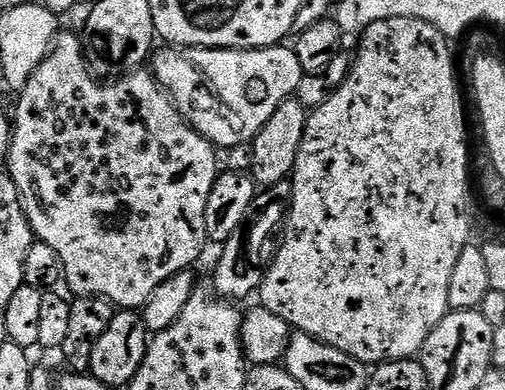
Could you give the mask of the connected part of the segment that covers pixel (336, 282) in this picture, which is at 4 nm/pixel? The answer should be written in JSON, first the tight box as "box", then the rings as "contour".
{"box":[259,18,473,364],"contour":[[[392,18],[391,20],[379,20],[371,24],[360,35],[361,47],[357,50],[357,59],[353,62],[353,71],[345,78],[345,83],[334,89],[333,95],[320,106],[312,111],[307,120],[307,128],[303,136],[303,144],[299,148],[297,163],[291,175],[293,182],[293,211],[289,214],[289,235],[285,238],[285,243],[278,250],[275,250],[273,265],[265,273],[265,278],[261,281],[259,291],[260,305],[266,306],[275,316],[283,316],[287,324],[297,332],[309,334],[313,338],[318,338],[321,342],[326,342],[331,348],[339,348],[339,352],[349,354],[355,360],[366,364],[380,364],[382,362],[396,362],[398,358],[413,358],[420,355],[421,346],[427,340],[427,336],[437,325],[450,313],[449,301],[447,300],[447,288],[451,284],[451,272],[455,272],[455,263],[459,260],[459,252],[463,252],[465,246],[470,245],[469,229],[473,226],[473,218],[469,215],[469,174],[471,178],[471,158],[469,162],[469,146],[465,143],[465,106],[461,103],[461,94],[457,91],[457,70],[453,67],[453,50],[450,39],[439,32],[430,22],[424,22],[418,18]]]}

